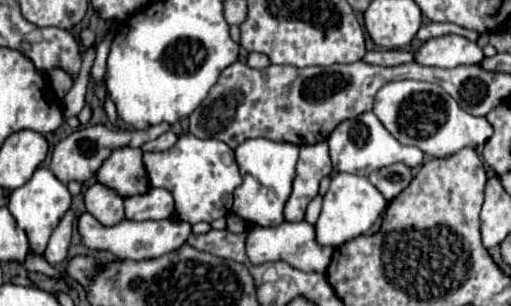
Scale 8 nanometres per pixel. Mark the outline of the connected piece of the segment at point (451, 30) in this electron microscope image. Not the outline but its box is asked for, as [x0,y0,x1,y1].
[417,22,477,42]

